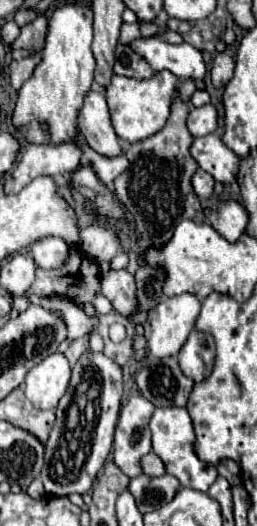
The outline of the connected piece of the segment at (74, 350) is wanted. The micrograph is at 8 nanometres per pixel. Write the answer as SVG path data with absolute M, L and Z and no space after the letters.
M90 336L76 338L76 340L68 346L68 350L64 352L64 356L66 356L70 362L78 362L78 358L80 358L86 350L90 350Z

